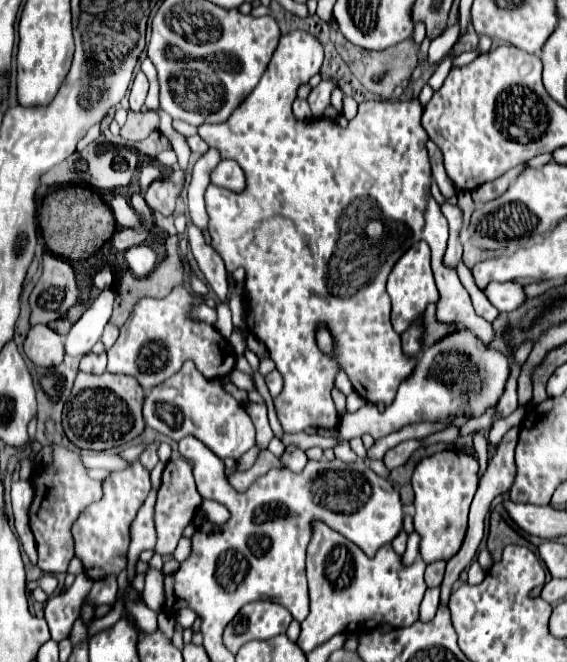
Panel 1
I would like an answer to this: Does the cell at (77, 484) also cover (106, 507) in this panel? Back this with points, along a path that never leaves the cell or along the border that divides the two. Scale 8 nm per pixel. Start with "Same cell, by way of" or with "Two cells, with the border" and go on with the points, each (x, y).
Two cells, with the border (75, 556), (74, 538), (71, 532), (72, 525), (88, 505), (98, 502), (103, 497), (101, 481)

